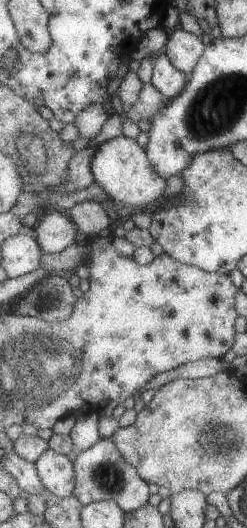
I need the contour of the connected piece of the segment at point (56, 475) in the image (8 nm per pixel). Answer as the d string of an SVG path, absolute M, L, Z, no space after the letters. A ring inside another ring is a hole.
M47 450L35 464L47 495L52 494L59 498L73 496L73 490L77 488L77 474L71 458Z

